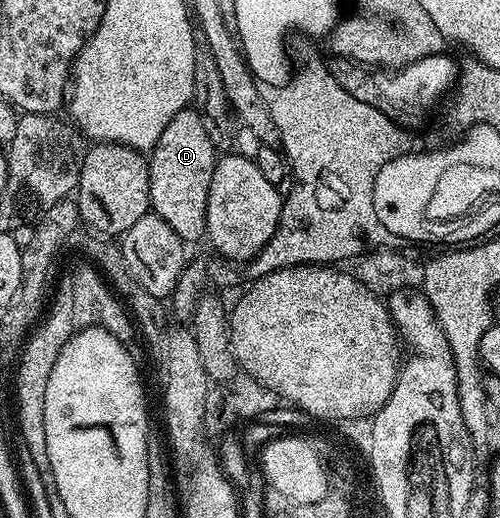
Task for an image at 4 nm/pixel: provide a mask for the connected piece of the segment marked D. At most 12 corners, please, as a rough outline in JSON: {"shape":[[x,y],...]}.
{"shape":[[187,108],[149,159],[149,205],[186,244],[206,237],[219,151]]}

